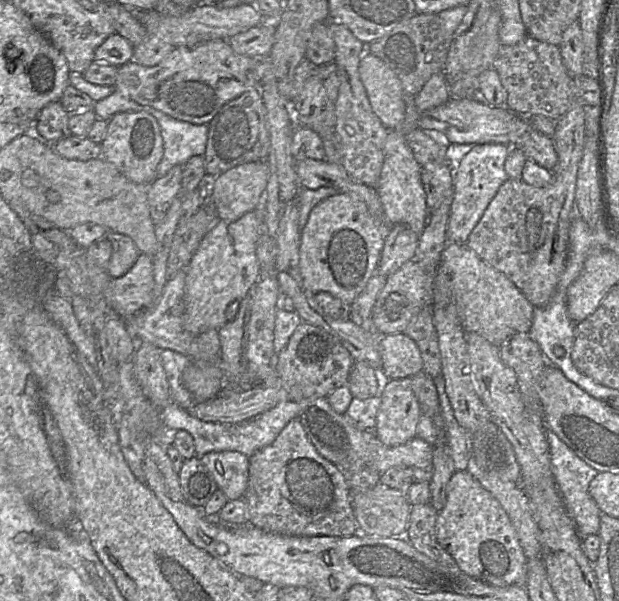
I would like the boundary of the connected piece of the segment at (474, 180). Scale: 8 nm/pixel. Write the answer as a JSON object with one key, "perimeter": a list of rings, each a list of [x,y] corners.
{"perimeter":[[[500,143],[476,144],[467,148],[455,161],[453,195],[446,227],[446,244],[465,244],[500,186],[509,178],[504,162],[512,145]]]}

